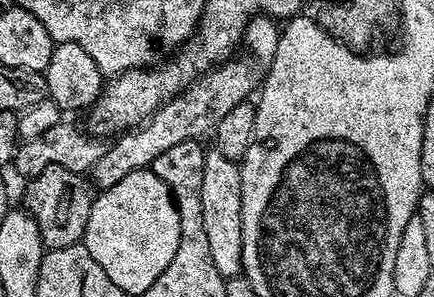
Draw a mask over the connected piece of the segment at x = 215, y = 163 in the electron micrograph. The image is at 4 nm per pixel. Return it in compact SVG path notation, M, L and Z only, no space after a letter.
M211 147L205 152L205 171L201 175L201 219L205 219L205 235L209 235L209 252L213 254L213 263L217 263L217 271L226 279L240 276L243 267L243 232L241 231L241 171L240 162L229 159L219 148Z

